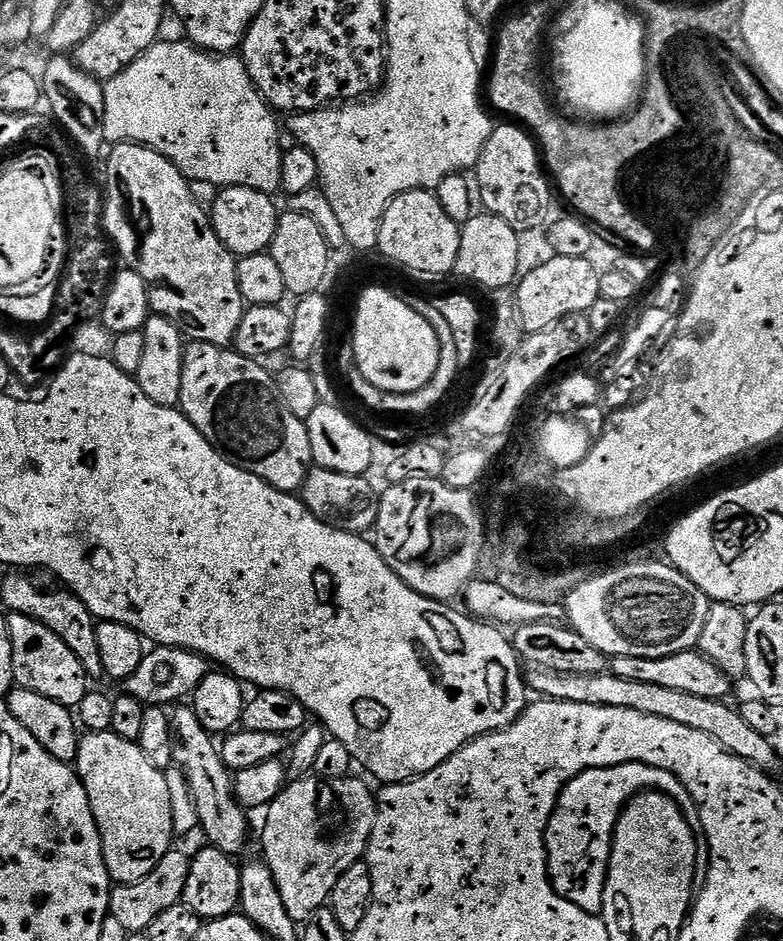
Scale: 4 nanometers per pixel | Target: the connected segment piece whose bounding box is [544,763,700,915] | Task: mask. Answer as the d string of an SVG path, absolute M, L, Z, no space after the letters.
M624 763L591 768L565 786L547 824L545 836L547 862L544 864L544 880L548 880L548 888L552 888L552 896L556 896L560 904L574 904L587 913L599 915L617 822L622 817L626 802L640 792L651 790L676 794L692 824L696 824L700 817L699 808L681 780L670 771L648 764Z

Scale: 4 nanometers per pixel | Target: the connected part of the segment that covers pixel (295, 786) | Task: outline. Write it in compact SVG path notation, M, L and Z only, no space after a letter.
M311 774L302 780L291 781L281 792L277 800L272 801L266 809L268 817L264 820L264 853L262 859L268 865L270 874L274 874L274 882L278 886L278 894L282 894L282 903L286 906L286 914L290 914L290 918L297 922L307 922L317 910L327 905L330 894L337 884L338 878L342 878L342 874L346 874L346 870L350 870L350 866L361 863L367 857L368 843L374 834L374 826L376 825L376 809L378 807L378 796L375 791L368 789L369 781L355 780L355 775L349 774L342 778L330 778L322 780L319 776Z

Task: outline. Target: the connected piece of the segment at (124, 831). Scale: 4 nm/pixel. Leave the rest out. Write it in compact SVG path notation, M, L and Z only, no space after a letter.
M111 730L88 732L81 739L74 771L86 790L90 810L94 814L96 825L100 831L100 841L109 877L117 885L138 883L140 879L150 875L151 871L162 861L163 856L174 848L170 786L166 782L164 772L155 768L150 762L150 758L146 758L139 743L132 743Z

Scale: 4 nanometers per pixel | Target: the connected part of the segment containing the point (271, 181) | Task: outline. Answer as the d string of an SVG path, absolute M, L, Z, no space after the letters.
M164 38L152 44L150 50L146 50L133 64L126 66L126 70L122 70L122 74L118 74L103 85L105 141L112 146L117 144L145 144L147 148L152 148L158 154L166 157L190 182L201 180L204 184L216 184L215 186L220 188L246 186L250 190L258 190L259 192L279 193L281 191L280 179L282 178L282 147L280 148L280 128L276 125L278 116L273 109L268 107L267 100L260 95L259 90L252 85L252 79L246 70L243 59L236 54L206 52L191 42L181 40Z

